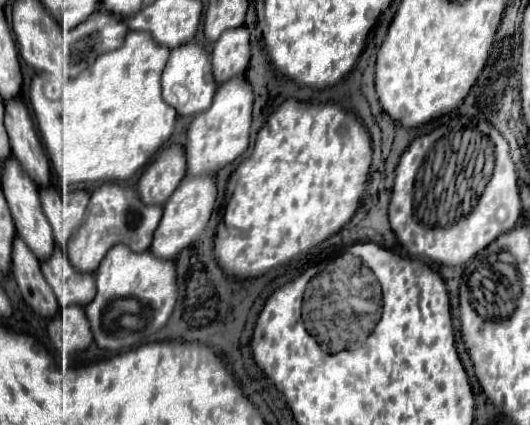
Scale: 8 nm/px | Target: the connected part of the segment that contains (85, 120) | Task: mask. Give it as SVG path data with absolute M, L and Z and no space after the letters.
M128 31L124 43L118 49L112 49L100 59L96 59L84 73L74 79L66 79L62 85L60 99L48 99L46 83L48 75L34 75L30 83L28 103L32 107L36 129L40 139L46 141L46 153L56 177L58 187L68 187L76 183L94 183L94 181L126 181L136 175L160 147L168 143L174 133L176 111L162 99L162 71L170 51L164 47L152 47L152 39L142 31Z

